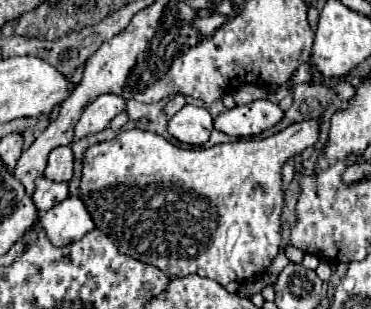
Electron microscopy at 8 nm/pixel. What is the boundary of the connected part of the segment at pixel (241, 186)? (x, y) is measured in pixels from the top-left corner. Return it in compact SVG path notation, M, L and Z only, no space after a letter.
M302 121L302 123L294 123L290 127L286 127L284 131L266 137L266 139L248 139L248 141L232 141L232 143L220 143L214 145L210 149L182 149L172 145L170 141L166 141L164 137L144 131L144 129L126 129L122 133L118 133L114 139L110 141L102 141L96 143L92 147L88 147L84 151L84 161L82 161L82 181L92 181L92 183L80 183L82 189L82 201L96 225L96 229L100 229L104 235L108 235L108 239L112 239L112 243L118 247L118 251L122 251L128 257L134 257L146 265L158 267L164 275L172 277L172 275L190 275L190 273L198 273L200 277L208 277L218 281L220 285L228 285L230 281L238 281L238 283L248 283L254 277L266 273L268 263L272 261L272 257L280 251L280 213L284 207L284 195L282 195L282 179L280 179L280 167L286 163L286 159L290 159L292 155L304 151L306 147L312 147L318 139L318 121Z

